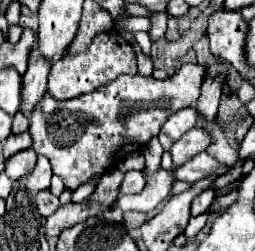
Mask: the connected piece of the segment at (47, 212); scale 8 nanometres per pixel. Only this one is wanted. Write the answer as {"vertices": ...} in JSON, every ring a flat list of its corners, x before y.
{"vertices":[[49,190,39,192,37,194,37,208,39,208,39,214,47,218,47,216,51,216,59,208,59,198,53,196]]}

